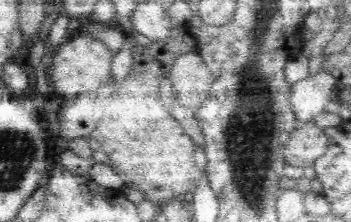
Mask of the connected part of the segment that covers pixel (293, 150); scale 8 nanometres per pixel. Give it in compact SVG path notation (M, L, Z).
M313 120L302 123L282 148L284 165L300 168L312 166L313 162L326 152L328 144L329 137L324 133L324 128L318 126Z

